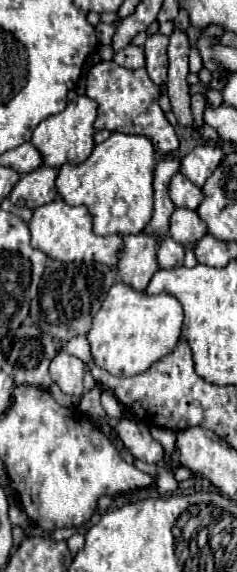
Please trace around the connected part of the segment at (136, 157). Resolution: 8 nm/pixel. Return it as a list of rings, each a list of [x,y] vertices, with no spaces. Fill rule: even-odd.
[[[111,134],[105,142],[97,144],[91,156],[77,164],[65,164],[57,170],[55,186],[63,202],[75,206],[83,204],[89,208],[93,218],[93,232],[99,236],[109,234],[139,234],[149,224],[153,214],[153,170],[157,154],[149,138],[129,136],[129,134]],[[117,198],[125,202],[125,210],[117,212]]]

